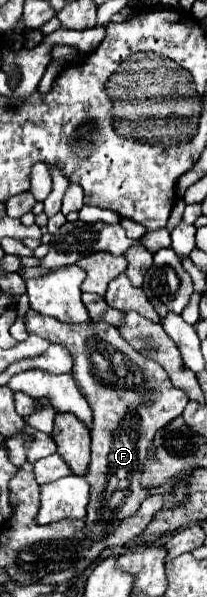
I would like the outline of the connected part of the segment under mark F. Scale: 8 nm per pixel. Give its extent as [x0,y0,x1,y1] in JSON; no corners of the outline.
[25,309,189,537]

